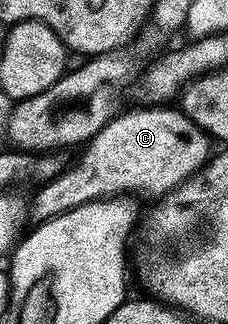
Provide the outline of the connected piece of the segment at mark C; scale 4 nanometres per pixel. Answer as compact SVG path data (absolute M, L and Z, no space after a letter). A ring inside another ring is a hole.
M137 105L134 108L134 111L125 109L116 114L99 133L95 133L93 139L80 148L81 156L70 167L66 166L53 179L42 182L36 188L38 191L33 203L31 199L31 215L34 215L34 220L54 219L96 199L146 195L147 198L156 200L160 196L168 195L178 185L196 175L209 162L210 136L206 135L184 110L172 111L172 106L169 105Z

